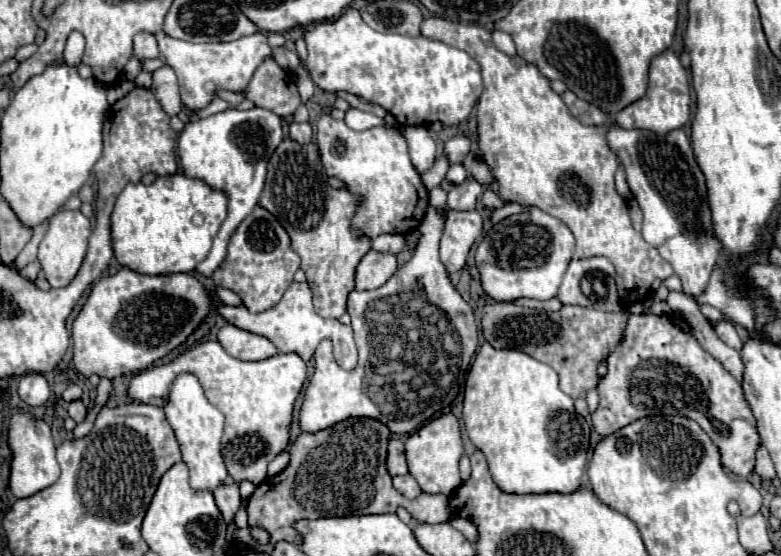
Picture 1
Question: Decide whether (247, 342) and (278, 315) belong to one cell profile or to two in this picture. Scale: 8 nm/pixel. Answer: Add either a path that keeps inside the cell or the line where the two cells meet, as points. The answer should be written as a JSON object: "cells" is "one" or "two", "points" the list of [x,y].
{"cells":"two","points":[[228,324],[266,337],[266,339],[274,343],[279,352]]}

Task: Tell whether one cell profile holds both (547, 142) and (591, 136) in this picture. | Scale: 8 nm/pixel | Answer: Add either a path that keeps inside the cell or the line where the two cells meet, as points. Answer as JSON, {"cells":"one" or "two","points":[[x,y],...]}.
{"cells":"one","points":[[552,140],[582,131]]}

